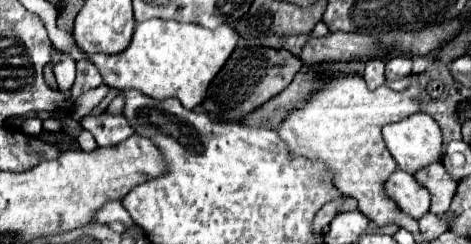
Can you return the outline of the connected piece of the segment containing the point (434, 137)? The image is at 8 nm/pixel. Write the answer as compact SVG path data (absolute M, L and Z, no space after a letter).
M414 113L400 123L386 125L382 135L384 135L386 147L392 153L392 157L396 159L398 167L410 175L414 175L418 169L424 169L426 165L442 161L442 131L428 113Z

